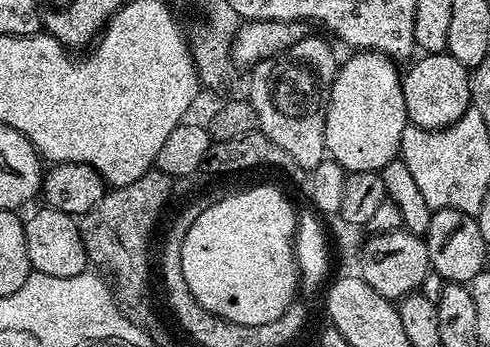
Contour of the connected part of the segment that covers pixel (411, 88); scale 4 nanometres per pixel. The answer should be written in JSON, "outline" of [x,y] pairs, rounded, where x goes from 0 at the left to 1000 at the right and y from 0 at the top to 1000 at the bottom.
{"outline":[[[914,147],[867,156],[857,167],[861,173],[845,170],[833,187],[835,199],[824,199],[818,225],[818,268],[833,354],[857,369],[920,363],[931,346],[945,340],[945,329],[961,308],[959,199],[947,196]]]}

